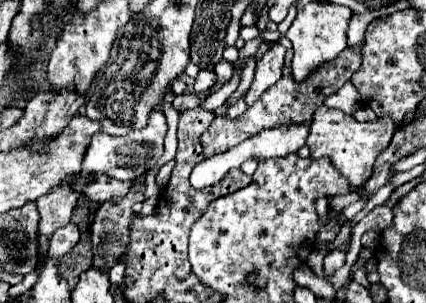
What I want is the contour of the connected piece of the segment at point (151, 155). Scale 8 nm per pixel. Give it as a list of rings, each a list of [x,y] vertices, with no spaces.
[[[161,110],[151,112],[145,128],[133,130],[127,136],[109,136],[105,132],[95,134],[85,152],[83,176],[91,172],[103,172],[115,180],[135,180],[135,176],[141,176],[149,166],[153,166],[161,158],[165,134],[167,134],[167,120]]]

